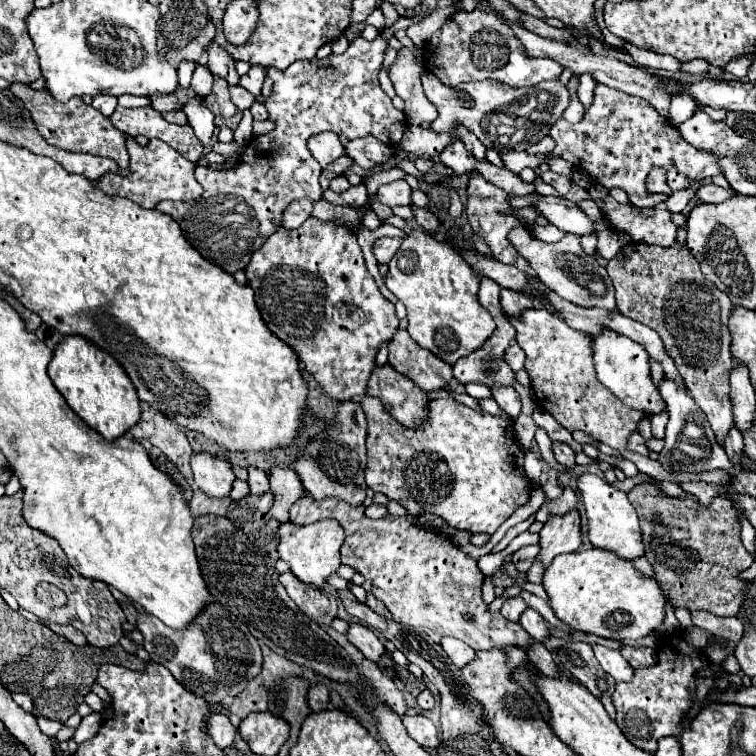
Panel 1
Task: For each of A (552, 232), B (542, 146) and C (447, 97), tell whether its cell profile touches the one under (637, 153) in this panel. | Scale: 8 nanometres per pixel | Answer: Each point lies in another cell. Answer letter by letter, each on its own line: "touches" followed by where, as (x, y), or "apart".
A: apart
B: touches (540, 152)
C: touches (513, 150)

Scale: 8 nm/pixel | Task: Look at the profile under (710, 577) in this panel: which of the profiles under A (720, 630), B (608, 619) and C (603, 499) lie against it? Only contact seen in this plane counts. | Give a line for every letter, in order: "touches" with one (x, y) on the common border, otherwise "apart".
A: touches (713, 614)
B: touches (661, 589)
C: touches (642, 542)

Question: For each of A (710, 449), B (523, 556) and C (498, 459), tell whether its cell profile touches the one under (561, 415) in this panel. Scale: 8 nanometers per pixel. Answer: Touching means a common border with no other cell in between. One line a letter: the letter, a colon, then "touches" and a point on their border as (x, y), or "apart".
A: touches (665, 468)
B: apart
C: apart

